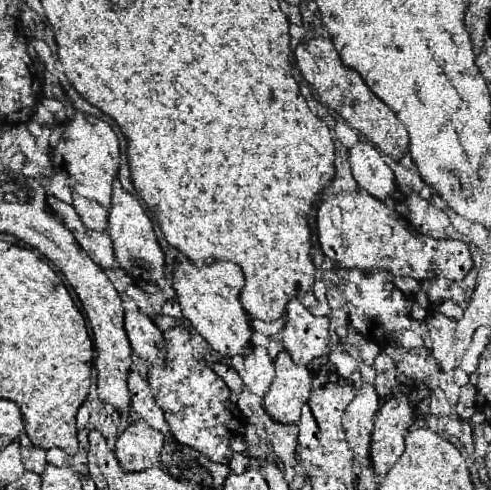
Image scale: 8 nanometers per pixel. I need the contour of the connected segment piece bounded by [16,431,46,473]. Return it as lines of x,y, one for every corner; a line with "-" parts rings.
22,431
16,441
20,443
20,453
22,453
22,459
24,459
24,465
26,469
34,471
34,473
42,473
44,467
46,467
46,455
44,455
44,449
42,447
36,447
30,443
28,435

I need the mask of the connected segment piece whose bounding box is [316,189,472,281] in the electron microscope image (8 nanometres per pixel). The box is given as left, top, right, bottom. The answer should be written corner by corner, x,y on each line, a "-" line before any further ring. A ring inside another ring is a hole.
344,191
328,197
316,209
318,241
326,257
332,259
332,265
358,267
358,269
386,269
392,275
408,275
412,279
434,279
444,277
450,281
462,281
470,267
472,257
464,241
452,241
442,237
428,237
412,233
410,225
404,219
392,217
392,213
364,191
-
372,225
374,231
366,231
-
382,229
382,233
376,233

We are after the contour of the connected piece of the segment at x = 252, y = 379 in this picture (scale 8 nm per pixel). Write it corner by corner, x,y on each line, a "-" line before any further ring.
250,345
250,349
246,349
242,357
244,357
244,367
240,369
240,377
246,389
262,397
266,387
270,385
270,359
266,355
266,349

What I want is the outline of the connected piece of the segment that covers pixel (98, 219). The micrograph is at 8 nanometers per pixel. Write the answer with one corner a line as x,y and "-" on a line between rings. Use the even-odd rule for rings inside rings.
74,193
72,205
76,207
82,223
84,223
88,229
102,229
102,227
106,225
106,207
100,205
98,201

